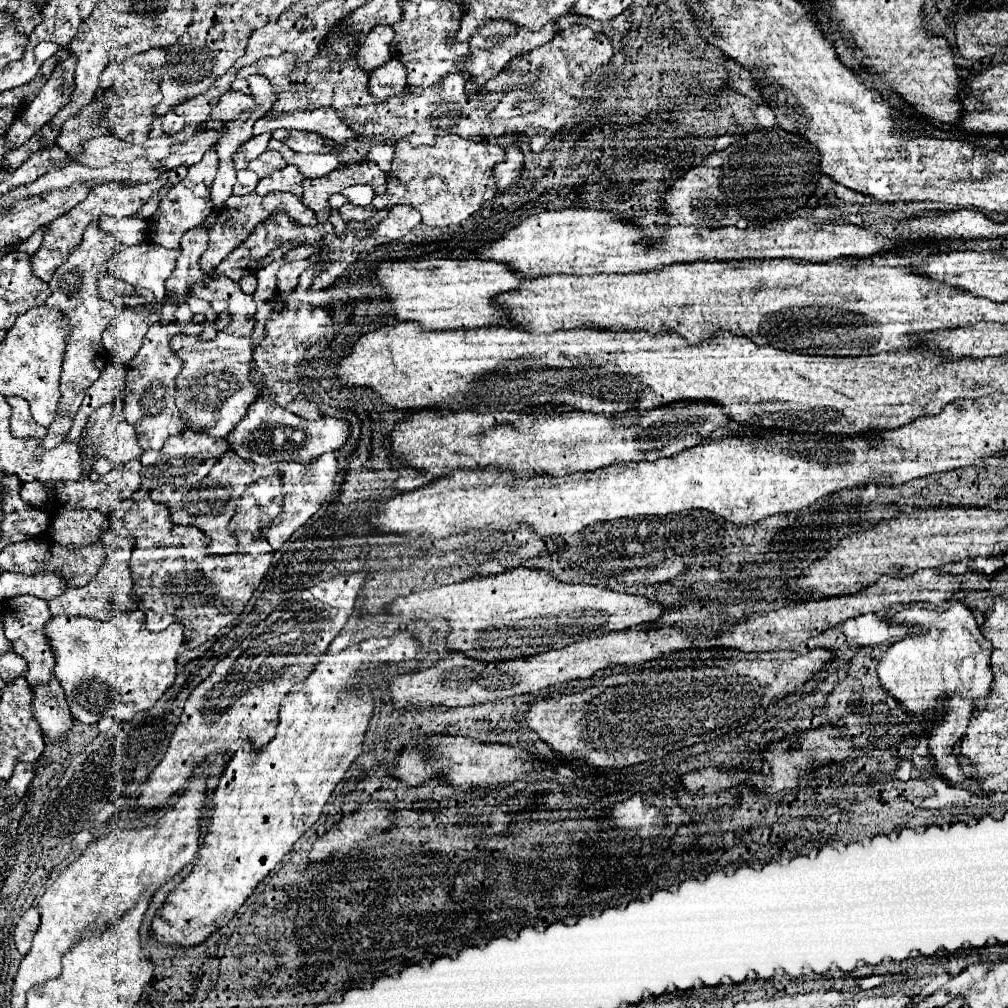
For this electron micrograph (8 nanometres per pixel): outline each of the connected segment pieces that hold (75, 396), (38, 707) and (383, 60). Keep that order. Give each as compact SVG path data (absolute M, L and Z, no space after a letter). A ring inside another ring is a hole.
M99 222L89 224L89 228L83 234L83 240L77 250L69 254L69 258L55 270L49 288L51 288L51 298L47 298L47 306L61 310L69 320L71 320L71 336L67 340L67 350L65 350L65 362L63 362L63 374L61 374L61 400L57 408L57 416L53 424L47 428L47 436L43 440L43 448L55 448L59 442L65 442L73 418L85 398L87 388L99 378L101 370L109 362L109 352L105 352L105 346L101 342L101 332L113 322L117 316L117 310L99 298L97 292L97 282L107 270L107 262L111 254L121 246L119 238L107 230L101 230ZM95 234L95 242L93 242ZM103 236L103 238L97 238ZM103 240L103 242L97 242Z
M57 678L49 684L33 688L33 716L39 720L43 734L49 740L61 740L73 728L73 716L63 696L63 688Z
M377 25L373 27L371 34L361 44L361 50L357 54L361 58L359 66L369 70L369 72L373 72L381 64L387 64L387 60L391 60L389 44L391 44L394 35L395 32L390 25Z

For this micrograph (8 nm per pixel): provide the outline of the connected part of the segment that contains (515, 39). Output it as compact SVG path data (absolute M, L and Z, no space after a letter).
M489 20L471 40L469 40L469 64L461 64L461 72L469 76L469 80L473 80L475 88L481 88L487 80L495 78L499 72L507 70L509 62L515 58L515 56L521 56L525 52L531 52L533 48L537 46L543 46L547 44L551 38L555 36L555 24L547 24L543 26L541 30L537 32L529 32L527 28L515 28L515 24L511 22L493 22Z

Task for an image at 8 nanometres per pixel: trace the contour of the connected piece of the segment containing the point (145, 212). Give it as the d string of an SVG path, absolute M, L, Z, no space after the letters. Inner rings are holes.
M165 192L153 194L153 198L151 198L147 204L141 206L141 210L139 210L139 218L141 218L141 220L147 220L147 218L157 210L157 204L161 202L161 198L165 198Z

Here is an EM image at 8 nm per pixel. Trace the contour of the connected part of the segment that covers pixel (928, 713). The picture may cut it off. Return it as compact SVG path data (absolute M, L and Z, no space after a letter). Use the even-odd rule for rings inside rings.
M951 602L943 612L909 606L897 612L895 620L905 626L921 628L923 634L907 636L889 646L877 668L879 680L887 694L903 704L907 712L915 714L921 724L927 724L927 744L935 758L937 774L947 780L949 786L961 786L967 776L959 768L955 746L967 732L977 700L987 698L991 690L991 644L981 634L973 612L961 602Z

